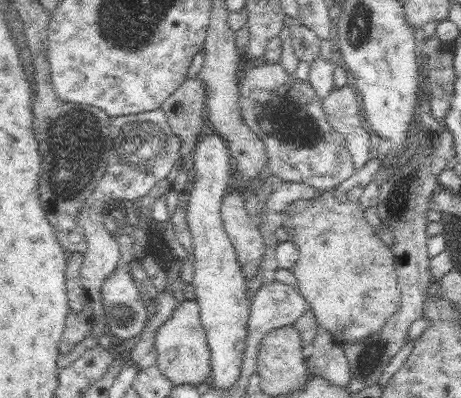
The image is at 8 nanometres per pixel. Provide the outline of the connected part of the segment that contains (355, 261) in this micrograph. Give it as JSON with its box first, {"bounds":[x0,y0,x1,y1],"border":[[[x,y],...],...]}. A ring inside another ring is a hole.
{"bounds":[284,192,400,342],"border":[[[318,192],[316,200],[296,200],[288,204],[284,214],[290,222],[284,226],[292,228],[292,240],[298,248],[298,260],[294,264],[294,276],[298,280],[298,292],[304,296],[308,308],[316,316],[316,324],[326,334],[332,334],[340,342],[362,342],[370,334],[378,332],[386,320],[400,308],[400,288],[394,270],[392,248],[386,248],[374,230],[366,224],[360,204],[338,204],[330,192]]]}

